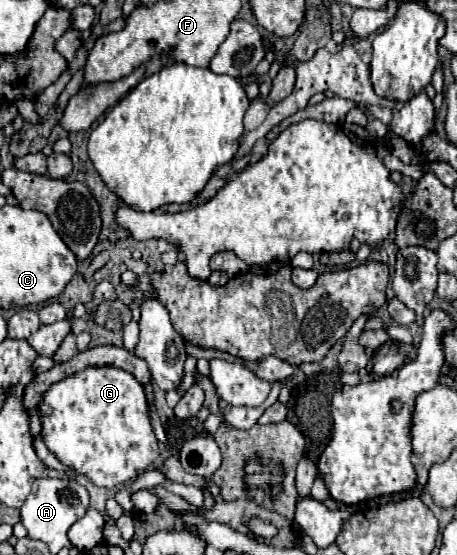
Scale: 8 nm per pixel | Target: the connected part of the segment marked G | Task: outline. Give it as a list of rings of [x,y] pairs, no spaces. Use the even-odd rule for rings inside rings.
[[[90,366],[86,370],[74,372],[64,380],[52,384],[38,406],[42,420],[42,440],[48,450],[70,470],[86,476],[96,486],[112,488],[122,482],[134,480],[140,472],[144,472],[160,454],[158,440],[150,426],[148,402],[144,396],[142,384],[126,370],[114,366]]]

